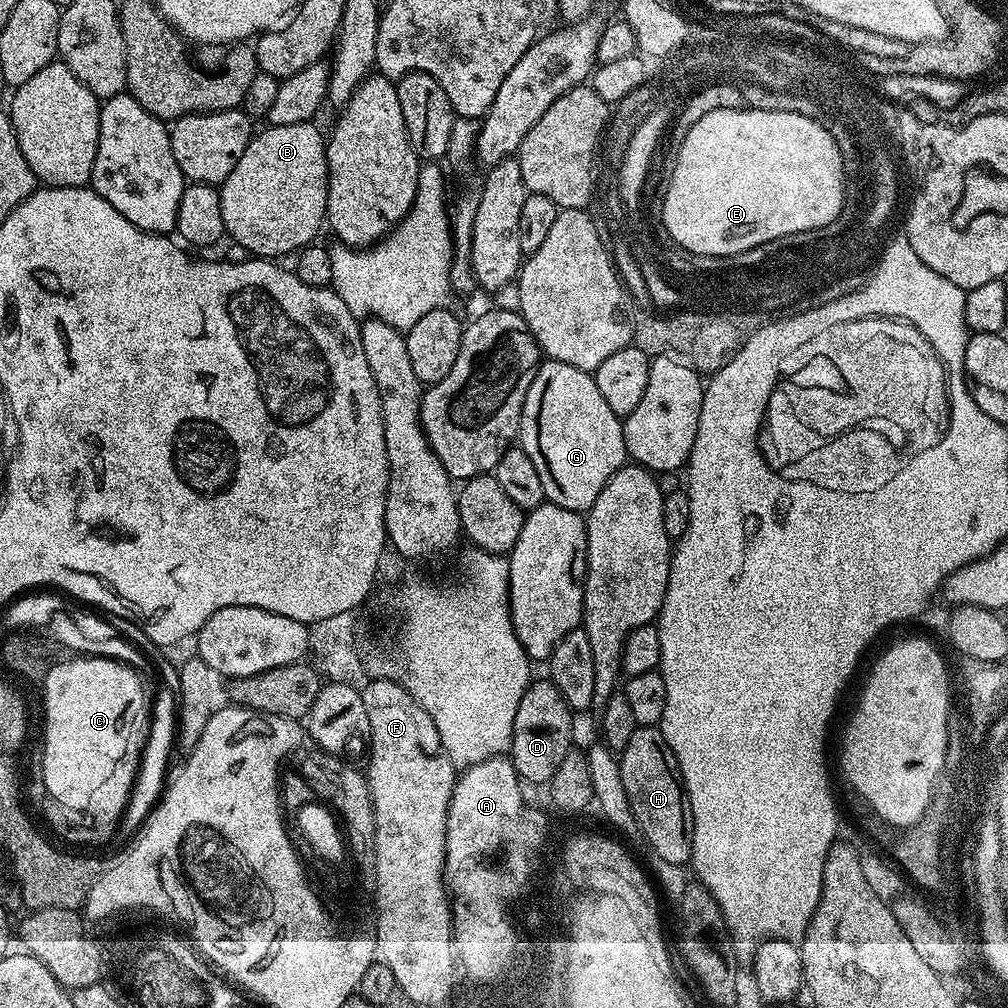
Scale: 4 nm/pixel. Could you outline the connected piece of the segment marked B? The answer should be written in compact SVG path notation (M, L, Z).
M305 122L303 124L295 124L294 126L278 126L273 124L265 127L265 132L257 131L253 135L252 141L246 146L246 150L242 150L242 158L238 158L238 166L234 166L234 170L230 170L230 174L225 178L223 184L219 185L218 191L220 201L222 202L222 222L224 223L224 231L240 248L245 248L245 253L251 254L256 258L280 258L276 256L284 256L295 254L301 248L307 248L309 244L317 239L316 236L326 224L328 214L328 154L326 151L326 140L320 132L315 128L315 123Z

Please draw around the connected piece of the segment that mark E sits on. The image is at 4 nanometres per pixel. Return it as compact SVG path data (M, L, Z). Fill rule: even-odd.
M752 106L706 114L706 118L690 126L690 134L686 134L678 150L673 176L663 199L664 224L674 244L694 255L736 255L784 235L824 227L834 222L842 210L843 162L830 133L819 122L791 110L748 107Z

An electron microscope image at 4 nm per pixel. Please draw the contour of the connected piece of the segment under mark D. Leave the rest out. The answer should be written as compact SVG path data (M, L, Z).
M533 679L528 689L522 694L522 702L518 702L518 710L514 714L514 734L512 735L512 751L510 759L521 781L532 784L547 785L554 778L554 770L562 758L573 747L572 719L574 713L569 708L562 694L552 685L551 679Z

